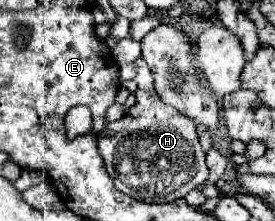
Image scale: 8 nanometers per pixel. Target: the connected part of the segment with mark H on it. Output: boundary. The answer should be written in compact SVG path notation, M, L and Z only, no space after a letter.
M137 58L135 68L135 104L121 120L109 124L113 130L107 128L99 134L99 152L105 160L107 174L113 178L119 192L149 204L175 202L179 196L185 196L207 180L209 170L205 156L199 136L195 134L195 124L175 108L161 104L145 60Z

